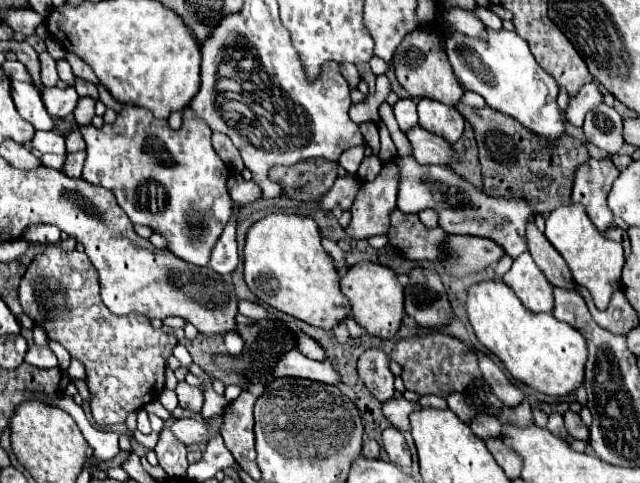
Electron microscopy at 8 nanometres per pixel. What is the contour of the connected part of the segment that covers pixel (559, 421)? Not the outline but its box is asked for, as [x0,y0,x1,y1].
[547,413,569,439]

